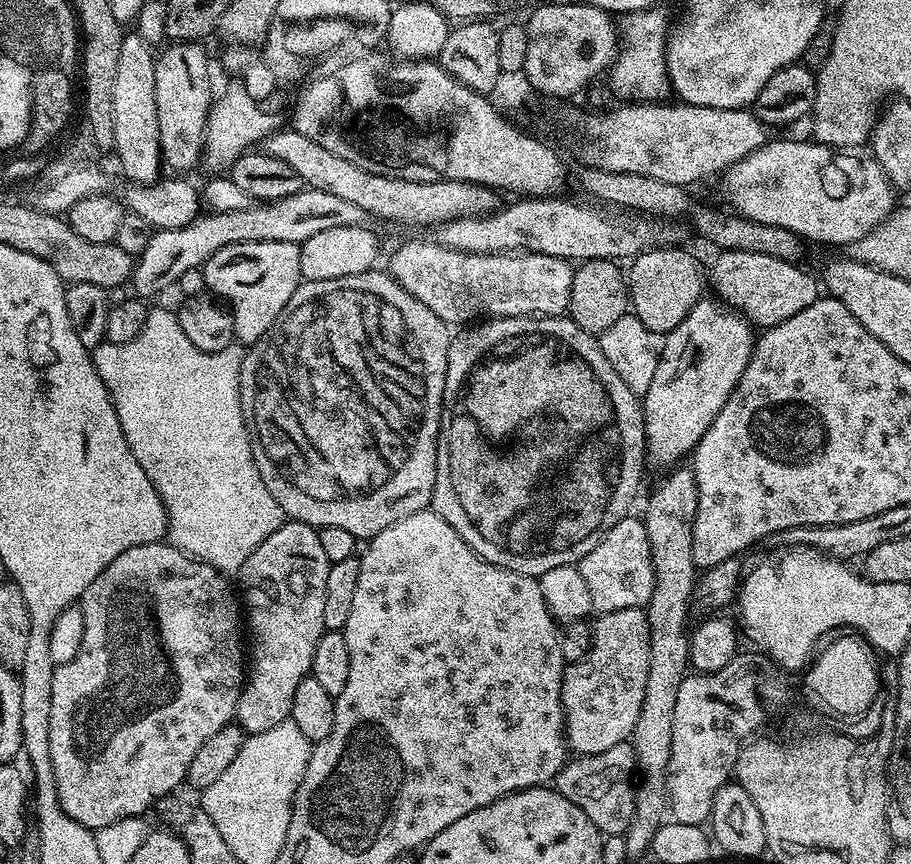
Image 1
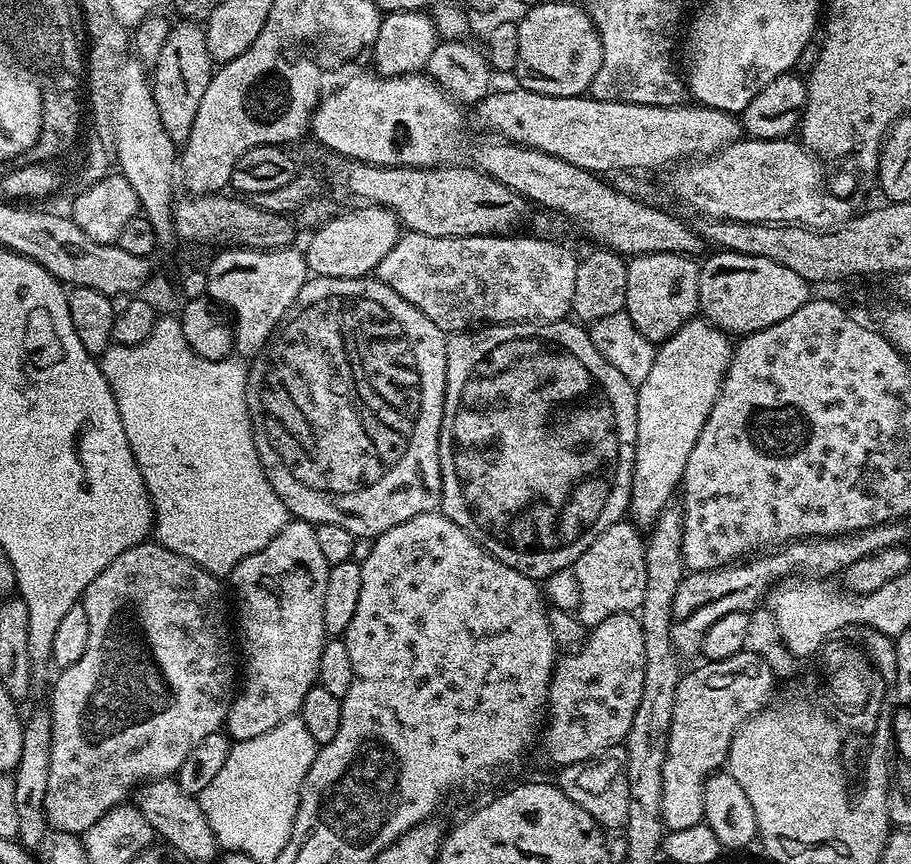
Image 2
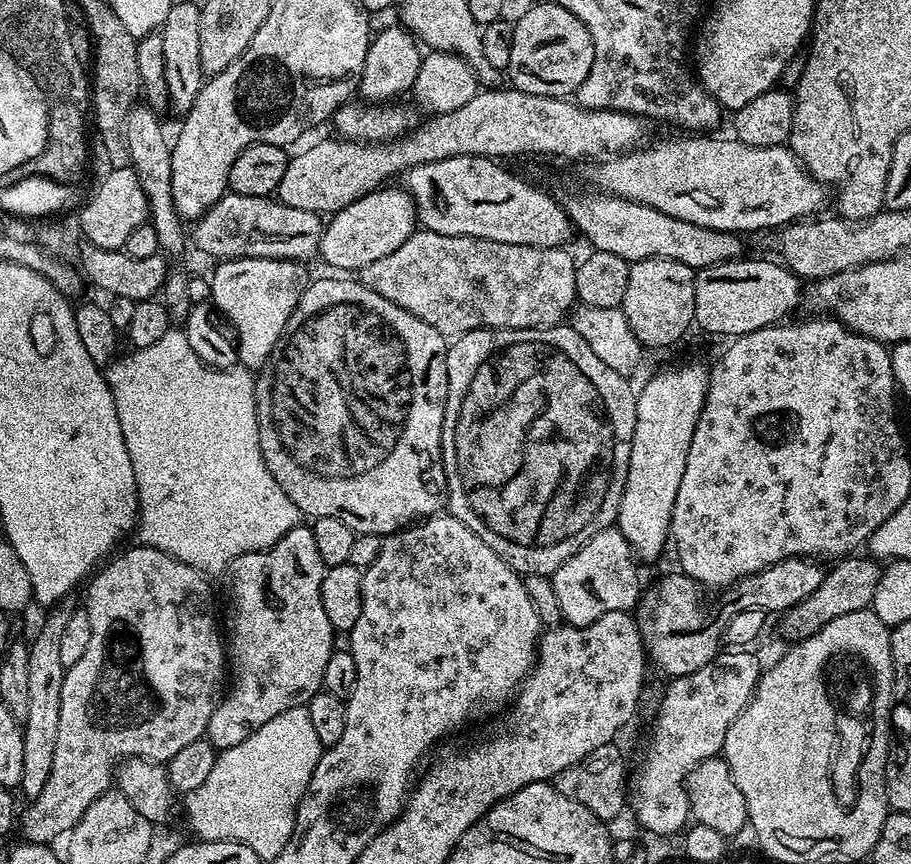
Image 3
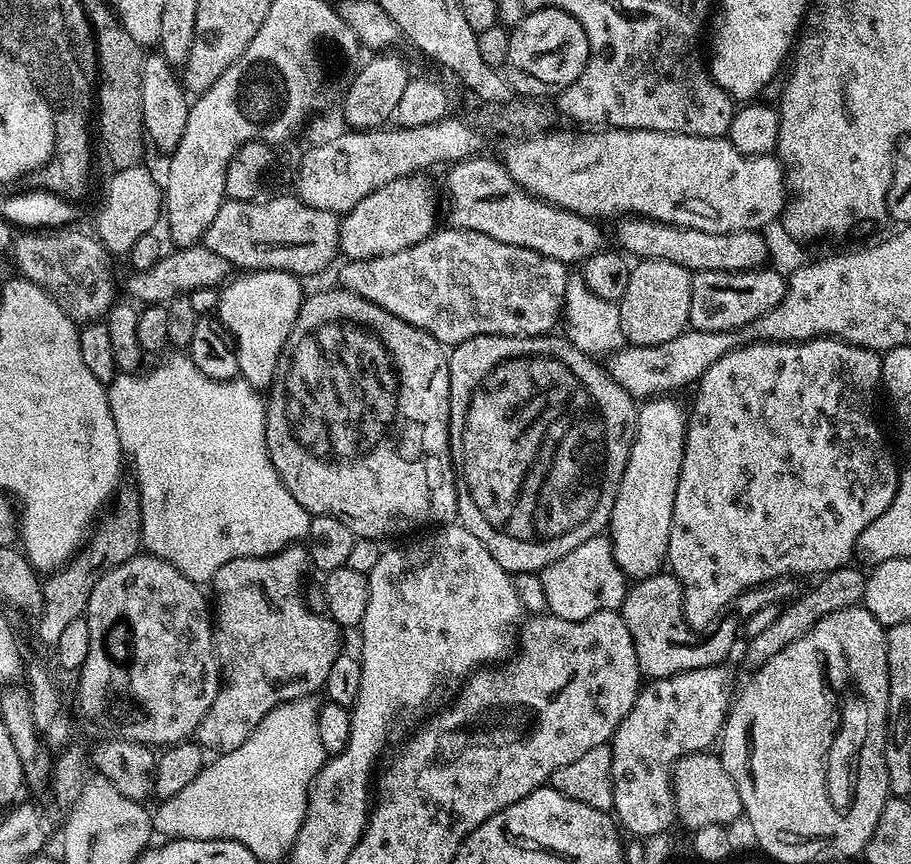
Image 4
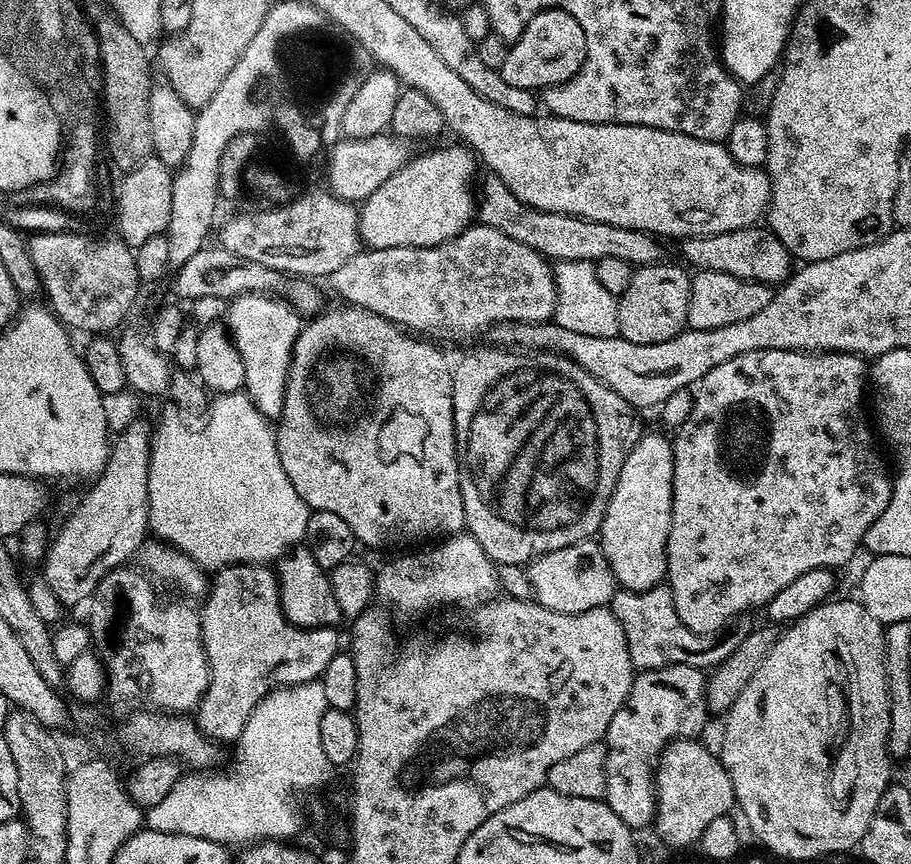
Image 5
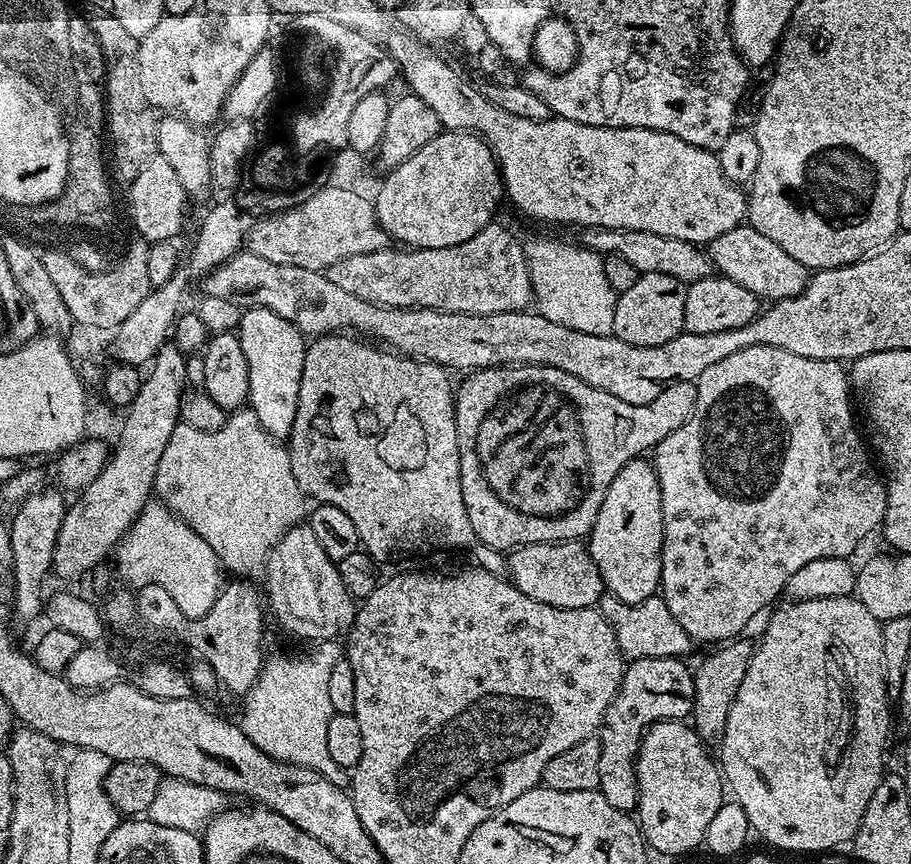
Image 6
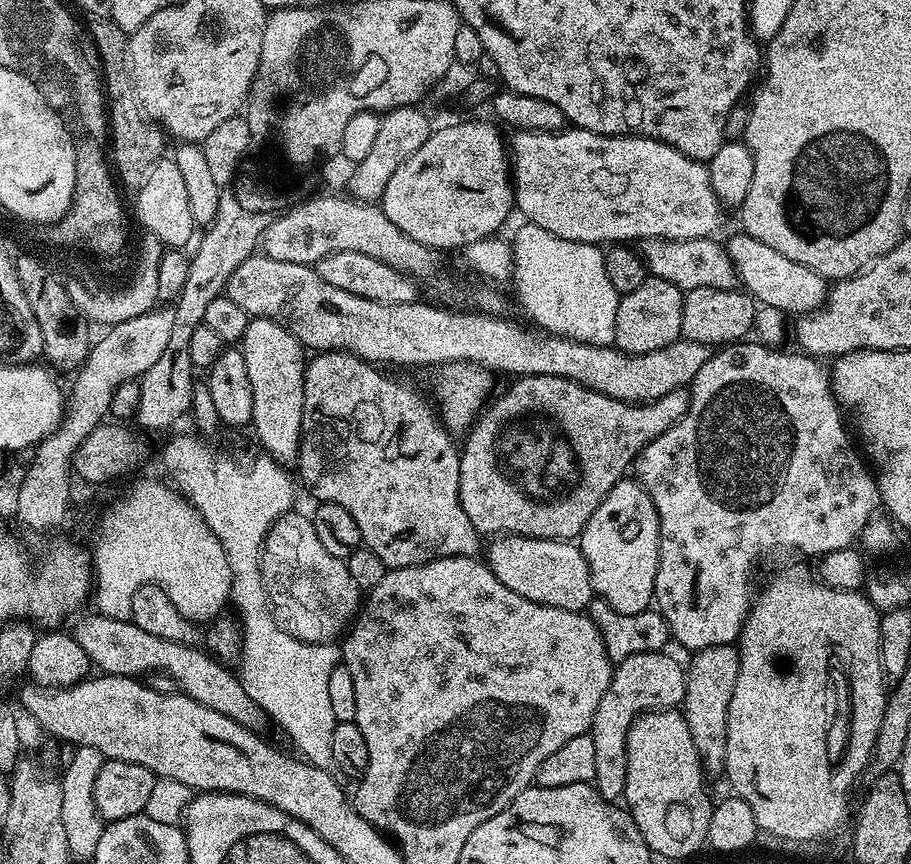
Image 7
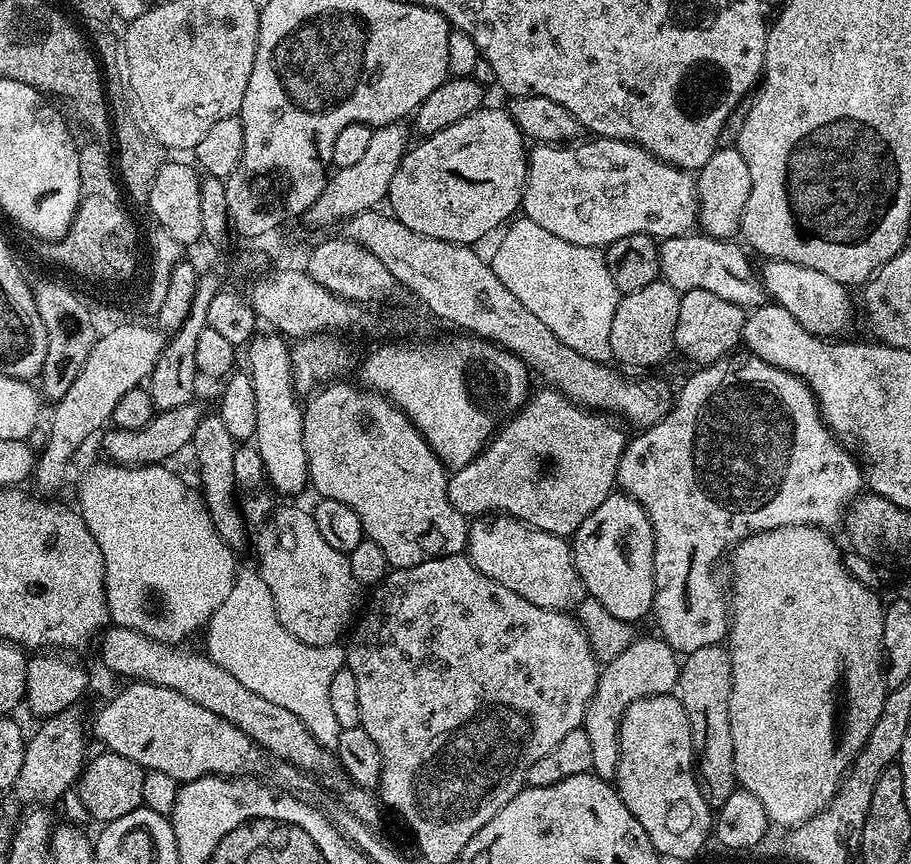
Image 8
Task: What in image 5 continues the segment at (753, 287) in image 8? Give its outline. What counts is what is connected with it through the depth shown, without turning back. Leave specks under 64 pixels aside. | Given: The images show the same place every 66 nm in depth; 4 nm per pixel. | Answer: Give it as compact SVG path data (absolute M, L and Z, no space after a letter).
M485 175L484 185L478 188L478 220L494 230L502 230L514 242L530 246L530 250L539 252L549 262L562 260L591 260L602 258L622 258L622 262L631 264L633 269L645 268L661 263L665 259L664 248L659 239L650 232L639 232L622 226L610 226L606 222L594 222L570 214L543 212L523 204L502 182L499 176Z

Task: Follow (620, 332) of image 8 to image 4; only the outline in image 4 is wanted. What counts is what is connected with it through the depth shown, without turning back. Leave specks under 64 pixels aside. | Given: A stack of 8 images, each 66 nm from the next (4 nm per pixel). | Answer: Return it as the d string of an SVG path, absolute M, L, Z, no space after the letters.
M640 260L633 263L626 294L618 301L625 341L629 345L658 346L681 336L689 327L691 289L692 273L678 266L678 262Z

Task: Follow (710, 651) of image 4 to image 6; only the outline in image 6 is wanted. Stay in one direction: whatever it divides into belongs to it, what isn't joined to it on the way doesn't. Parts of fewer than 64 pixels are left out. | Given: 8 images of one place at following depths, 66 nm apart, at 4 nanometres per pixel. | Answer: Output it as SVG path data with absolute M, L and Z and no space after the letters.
M605 594L601 596L598 605L602 618L610 622L614 630L614 638L618 638L620 652L625 661L631 662L638 658L677 658L687 657L687 652L694 648L694 642L674 622L674 614L670 614L670 606L666 606L663 596L657 594L646 598L637 604L627 604L616 596Z

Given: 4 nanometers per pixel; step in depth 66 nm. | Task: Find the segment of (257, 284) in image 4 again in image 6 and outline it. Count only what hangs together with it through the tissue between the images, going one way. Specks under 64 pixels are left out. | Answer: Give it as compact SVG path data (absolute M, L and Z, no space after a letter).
M265 308L247 309L240 317L238 335L242 342L242 354L246 354L246 366L250 370L250 410L274 438L286 438L292 433L294 414L298 402L298 386L302 380L305 337L286 318L278 318Z

